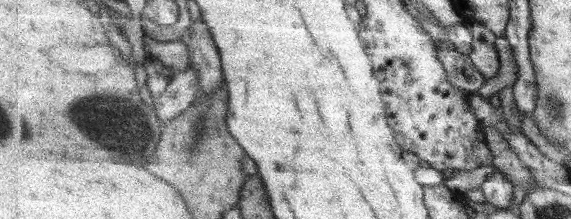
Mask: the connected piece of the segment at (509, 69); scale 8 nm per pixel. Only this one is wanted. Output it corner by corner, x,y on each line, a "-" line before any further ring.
498,37
496,42
500,54
500,71
488,79
483,89
476,91
479,96
490,99
493,94
500,94
505,88
513,88
519,80
520,66
515,58
513,45
505,37

